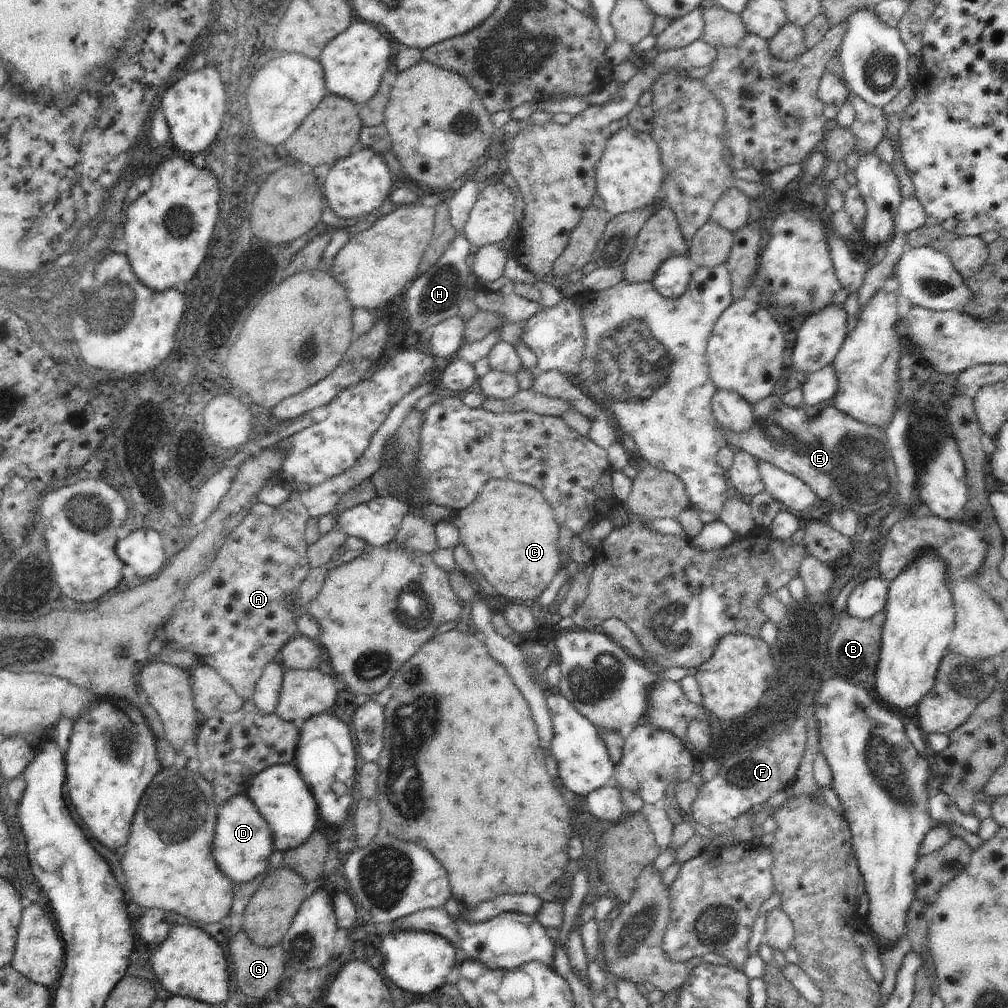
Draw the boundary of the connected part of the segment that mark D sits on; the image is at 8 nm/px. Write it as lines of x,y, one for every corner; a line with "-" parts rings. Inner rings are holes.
246,794
233,796
221,806
215,824
213,855
218,868
234,884
249,883
264,873
273,852
272,831

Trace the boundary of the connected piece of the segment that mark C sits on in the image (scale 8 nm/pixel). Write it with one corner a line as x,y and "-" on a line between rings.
490,479
484,484
475,501
455,512
452,522
459,530
459,542
473,558
474,564
484,578
497,590
498,595
508,601
518,598
522,602
536,600
550,586
556,573
564,563
564,555
558,550
559,526
555,512
533,486
504,479

